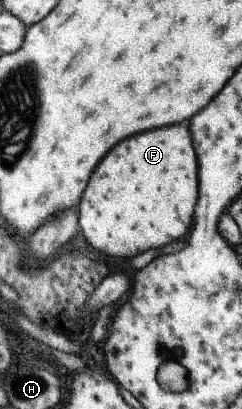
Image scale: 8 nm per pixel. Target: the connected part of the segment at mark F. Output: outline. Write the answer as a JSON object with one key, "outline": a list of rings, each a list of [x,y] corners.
{"outline":[[[168,126],[118,144],[96,166],[78,204],[78,222],[84,238],[92,248],[112,258],[134,258],[146,250],[160,248],[179,240],[193,225],[198,204],[198,158],[194,154],[190,132],[184,126]]]}

